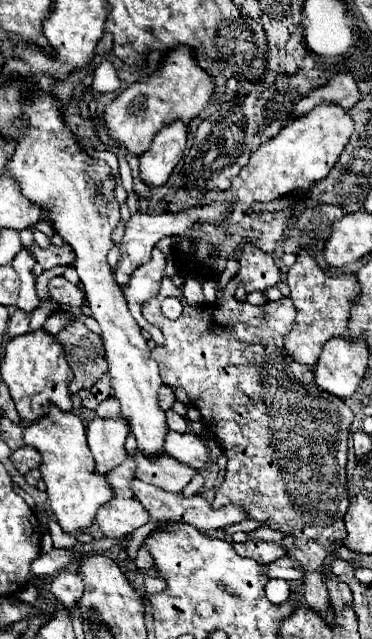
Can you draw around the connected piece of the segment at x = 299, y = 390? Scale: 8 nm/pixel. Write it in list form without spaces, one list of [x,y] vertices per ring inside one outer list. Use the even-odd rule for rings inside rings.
[[[167,277],[162,280],[158,298],[144,304],[144,318],[164,332],[164,346],[152,350],[152,358],[160,366],[162,382],[172,388],[182,388],[188,394],[188,400],[198,408],[206,426],[220,438],[222,450],[228,458],[226,476],[216,490],[212,508],[234,504],[246,512],[250,510],[250,520],[284,532],[280,544],[286,550],[286,556],[300,562],[304,572],[302,588],[306,604],[332,622],[334,618],[328,608],[328,592],[324,586],[324,578],[328,578],[324,574],[324,566],[326,558],[336,552],[346,536],[346,440],[354,422],[352,410],[344,400],[328,392],[320,392],[314,384],[312,368],[296,364],[296,360],[284,352],[284,346],[278,344],[292,329],[297,314],[290,298],[252,306],[236,300],[236,296],[228,290],[222,290],[220,304],[190,306],[181,290]],[[168,296],[178,298],[184,306],[178,320],[168,320],[162,316],[158,298],[162,301]]]

